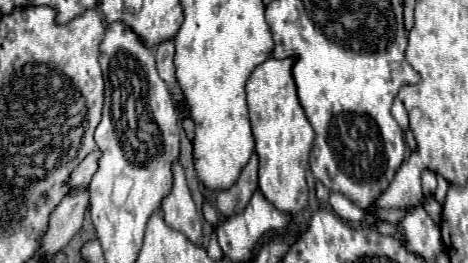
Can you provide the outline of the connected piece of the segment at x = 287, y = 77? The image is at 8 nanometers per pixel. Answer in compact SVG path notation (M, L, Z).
M268 58L252 72L252 76L246 82L250 124L256 142L256 154L260 158L260 170L258 170L260 192L280 212L288 214L300 212L308 204L306 170L314 140L314 130L296 94L292 64L294 64L292 58L286 60Z

